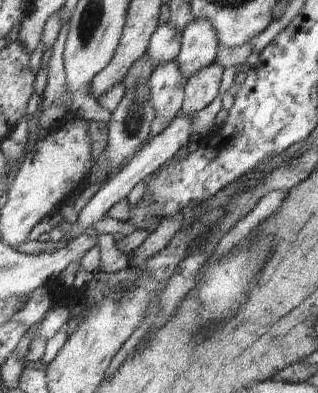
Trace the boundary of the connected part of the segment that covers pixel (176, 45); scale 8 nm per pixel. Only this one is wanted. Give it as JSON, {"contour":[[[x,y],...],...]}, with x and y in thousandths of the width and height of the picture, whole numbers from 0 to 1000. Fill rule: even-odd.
{"contour":[[[516,59],[475,89],[462,117],[462,140],[481,170],[500,170],[525,155],[553,150],[569,130],[569,81],[550,79],[538,59]]]}

